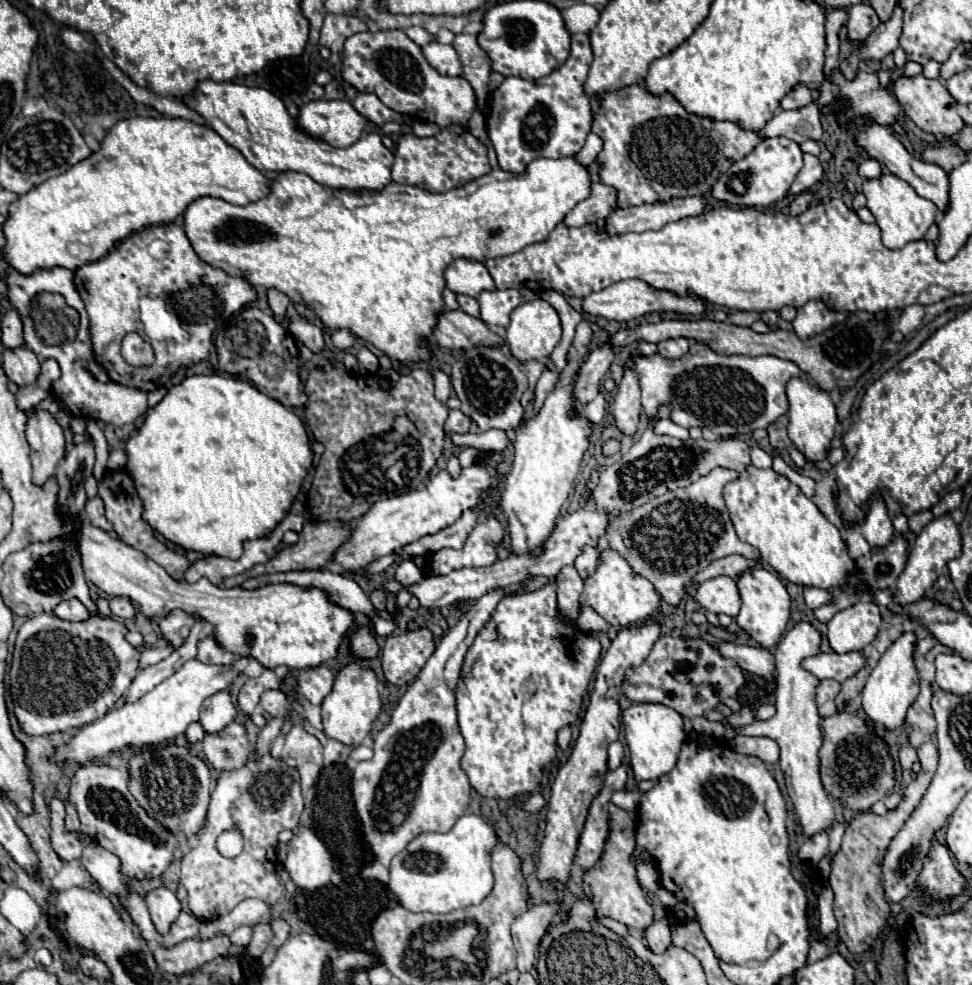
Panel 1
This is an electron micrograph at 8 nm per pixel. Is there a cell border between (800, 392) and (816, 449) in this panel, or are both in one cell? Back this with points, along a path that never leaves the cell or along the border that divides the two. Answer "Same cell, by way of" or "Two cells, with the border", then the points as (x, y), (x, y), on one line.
Same cell, by way of (809, 407), (806, 428)

